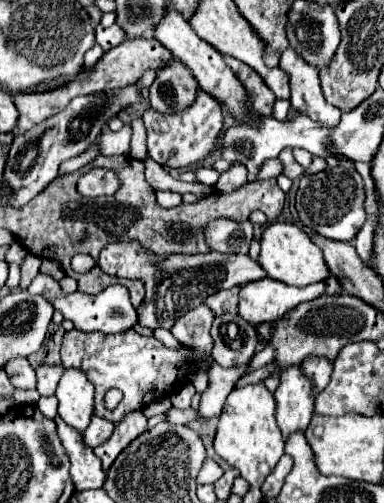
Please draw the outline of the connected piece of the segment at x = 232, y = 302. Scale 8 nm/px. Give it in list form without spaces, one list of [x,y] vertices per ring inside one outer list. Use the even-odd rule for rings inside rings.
[[[240,288],[222,290],[222,292],[216,292],[214,296],[208,296],[204,302],[214,310],[216,316],[220,316],[224,312],[236,312],[238,310],[238,292],[240,292]]]

